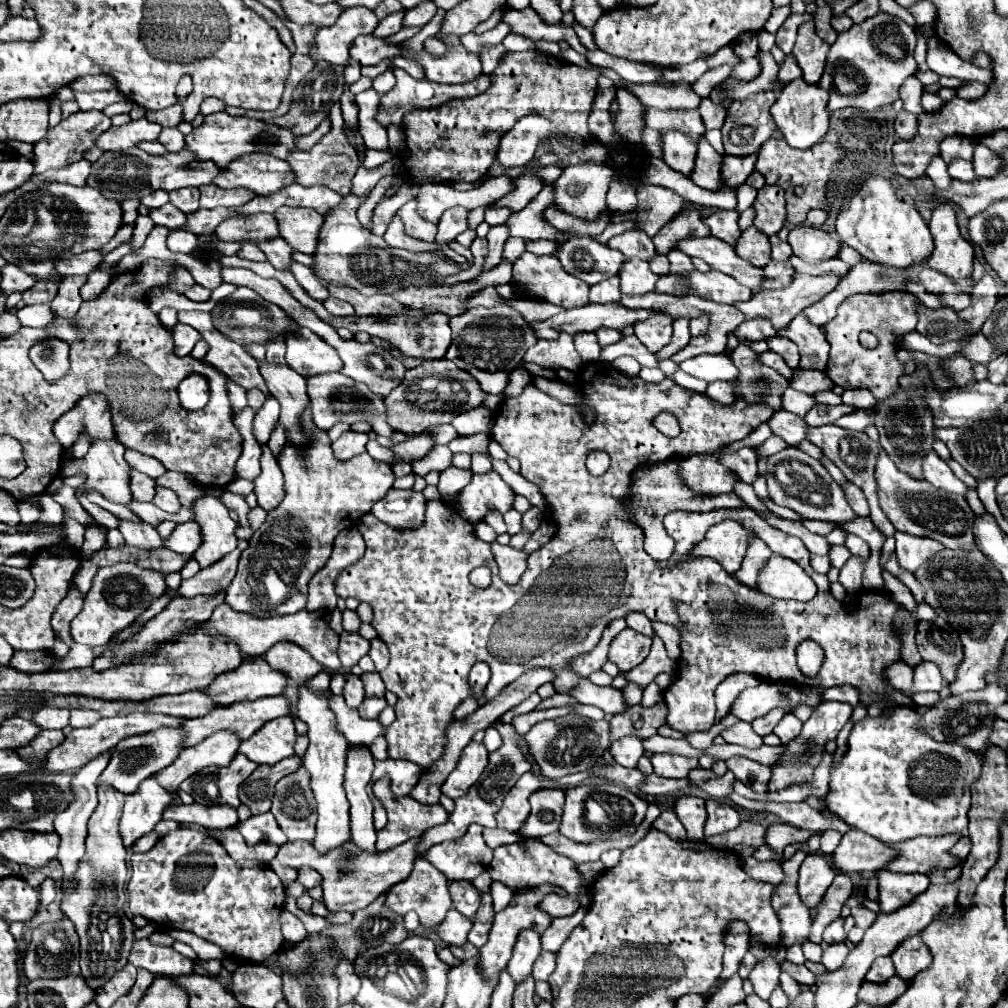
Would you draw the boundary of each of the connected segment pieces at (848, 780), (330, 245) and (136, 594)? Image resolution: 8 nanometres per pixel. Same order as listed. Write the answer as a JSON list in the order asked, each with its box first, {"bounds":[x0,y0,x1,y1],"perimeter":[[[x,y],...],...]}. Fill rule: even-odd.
[{"bounds":[824,705,982,843],"perimeter":[[[900,705],[900,707],[896,707],[892,717],[882,717],[882,715],[880,717],[864,717],[864,721],[860,721],[852,727],[852,733],[850,733],[850,739],[848,739],[848,751],[846,751],[844,759],[840,761],[840,765],[836,765],[830,771],[830,791],[824,797],[824,807],[828,811],[832,811],[834,815],[838,815],[842,821],[846,821],[850,827],[856,827],[856,829],[860,829],[860,831],[864,831],[864,833],[868,833],[868,835],[872,835],[872,837],[876,837],[884,843],[900,843],[900,841],[914,839],[914,837],[920,837],[920,835],[946,835],[946,833],[956,833],[956,831],[964,833],[966,827],[968,827],[970,787],[972,787],[972,783],[978,781],[980,771],[982,771],[982,759],[974,751],[970,751],[970,749],[966,749],[958,743],[936,741],[928,731],[924,731],[920,727],[920,715],[914,709]]]},{"bounds":[314,195,470,295],"perimeter":[[[346,195],[344,203],[336,207],[336,211],[330,211],[324,217],[324,231],[320,231],[320,247],[314,255],[316,275],[330,283],[330,281],[342,281],[350,287],[356,287],[364,295],[376,295],[376,293],[396,293],[400,289],[406,289],[410,285],[426,287],[426,285],[440,285],[444,277],[458,275],[462,269],[470,267],[470,263],[462,265],[450,259],[448,255],[438,255],[436,251],[422,251],[414,253],[408,249],[390,247],[382,237],[376,237],[368,229],[364,229],[358,223],[357,210],[362,201],[356,195]]]},{"bounds":[70,563,166,647],"perimeter":[[[116,563],[112,567],[100,567],[92,581],[92,589],[86,593],[82,611],[70,623],[70,633],[76,643],[104,647],[116,631],[132,625],[164,591],[166,581],[160,571],[144,569],[136,563]]]}]

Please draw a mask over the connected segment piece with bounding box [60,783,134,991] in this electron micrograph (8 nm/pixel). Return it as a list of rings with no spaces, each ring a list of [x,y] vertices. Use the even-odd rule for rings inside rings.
[[[98,783],[98,807],[88,821],[86,855],[80,861],[76,879],[80,879],[80,891],[62,899],[64,915],[74,923],[80,935],[80,975],[98,991],[128,963],[128,951],[134,941],[134,925],[124,913],[126,903],[126,849],[118,835],[118,821],[124,807],[124,795],[110,785]],[[110,937],[110,941],[106,939]]]

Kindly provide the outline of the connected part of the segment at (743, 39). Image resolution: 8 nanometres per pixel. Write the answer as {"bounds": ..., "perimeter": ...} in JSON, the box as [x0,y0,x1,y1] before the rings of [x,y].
{"bounds":[732,29,762,61],"perimeter":[[[760,29],[760,31],[744,33],[744,35],[740,35],[740,39],[732,45],[734,55],[738,57],[738,61],[746,61],[746,59],[750,59],[750,57],[756,55],[756,51],[758,51],[758,35],[760,35],[760,33],[762,33],[762,29]]]}

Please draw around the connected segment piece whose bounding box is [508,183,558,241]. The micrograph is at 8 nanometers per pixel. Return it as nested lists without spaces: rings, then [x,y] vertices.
[[[548,183],[542,187],[542,191],[528,203],[522,211],[512,213],[508,217],[508,227],[512,231],[512,237],[522,237],[522,239],[556,239],[558,231],[542,221],[542,211],[548,207],[554,199],[556,187],[554,183]]]

